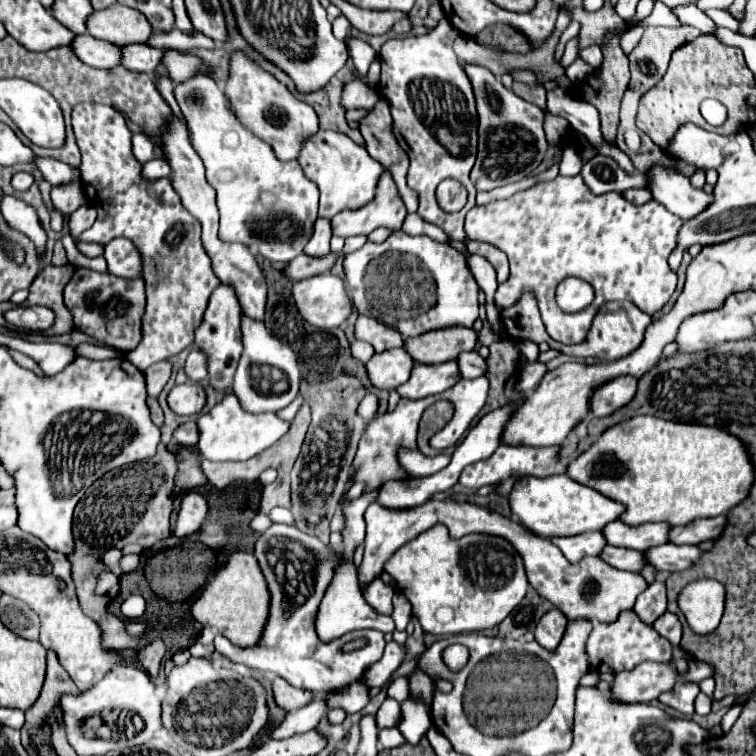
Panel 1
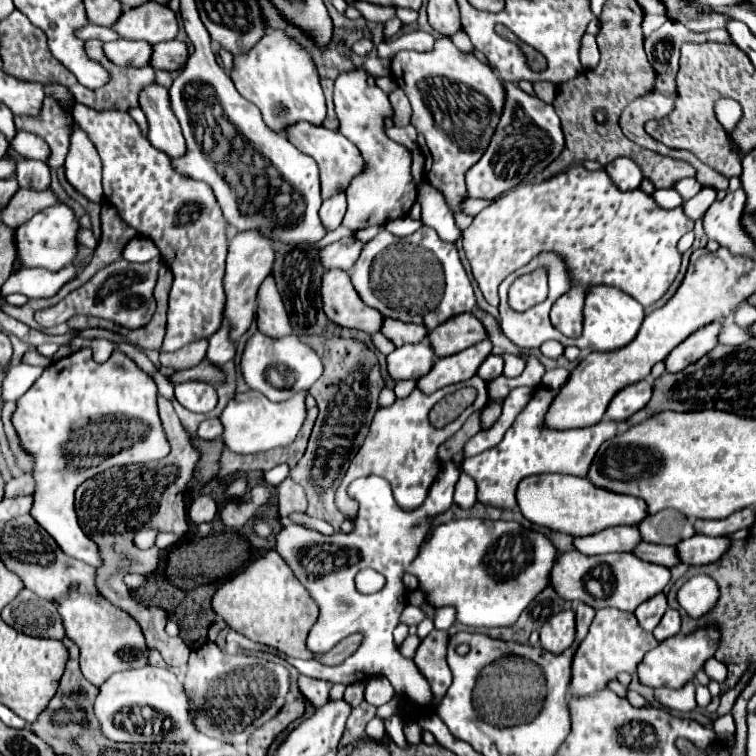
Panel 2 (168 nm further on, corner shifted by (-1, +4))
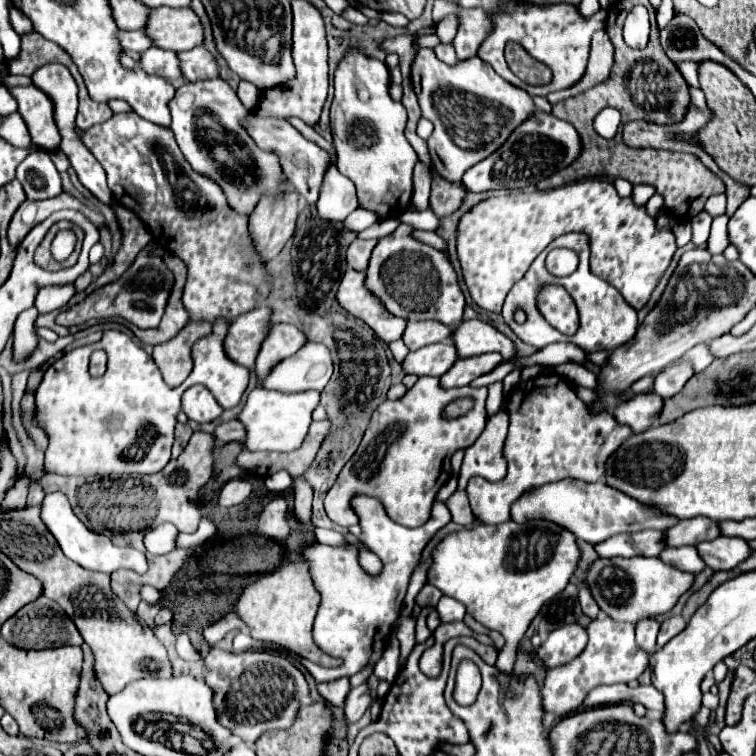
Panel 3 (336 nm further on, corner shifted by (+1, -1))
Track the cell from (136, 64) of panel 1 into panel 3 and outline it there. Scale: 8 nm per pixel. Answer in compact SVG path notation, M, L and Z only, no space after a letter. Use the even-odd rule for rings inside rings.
M194 48L188 52L180 52L178 56L182 62L182 76L190 82L218 78L218 74L220 74L220 66L218 66L216 58L206 48Z

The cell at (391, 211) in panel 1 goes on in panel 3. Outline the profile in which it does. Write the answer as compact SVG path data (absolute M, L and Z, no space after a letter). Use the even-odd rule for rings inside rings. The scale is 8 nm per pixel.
M360 48L342 56L334 74L330 126L338 150L336 166L354 182L360 208L376 212L380 220L406 212L412 198L412 168L418 158L404 136L406 108L390 98L390 72L382 60L366 56Z

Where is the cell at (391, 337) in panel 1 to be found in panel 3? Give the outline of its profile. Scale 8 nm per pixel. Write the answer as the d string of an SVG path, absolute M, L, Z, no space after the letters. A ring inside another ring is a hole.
M424 320L424 322L410 322L402 340L410 350L424 348L428 344L436 342L450 342L450 336L454 332L454 326L440 324L436 320Z

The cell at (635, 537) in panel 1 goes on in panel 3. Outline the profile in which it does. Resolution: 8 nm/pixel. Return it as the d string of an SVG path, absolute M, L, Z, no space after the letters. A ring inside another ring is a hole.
M696 516L690 520L680 520L668 530L668 546L700 544L704 540L714 540L720 536L720 526L714 520Z

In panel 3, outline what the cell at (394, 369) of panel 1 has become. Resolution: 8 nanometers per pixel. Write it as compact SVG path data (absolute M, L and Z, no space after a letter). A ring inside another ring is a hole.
M438 342L424 346L416 352L410 352L406 360L402 362L406 374L416 374L416 376L442 376L452 368L456 362L458 352L456 346L450 342Z

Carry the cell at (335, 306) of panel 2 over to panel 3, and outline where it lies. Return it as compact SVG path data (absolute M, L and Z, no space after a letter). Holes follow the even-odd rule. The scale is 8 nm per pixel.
M348 270L340 282L338 302L342 308L364 320L384 342L400 340L408 322L404 318L392 316L372 292L364 288L364 274L358 270Z

